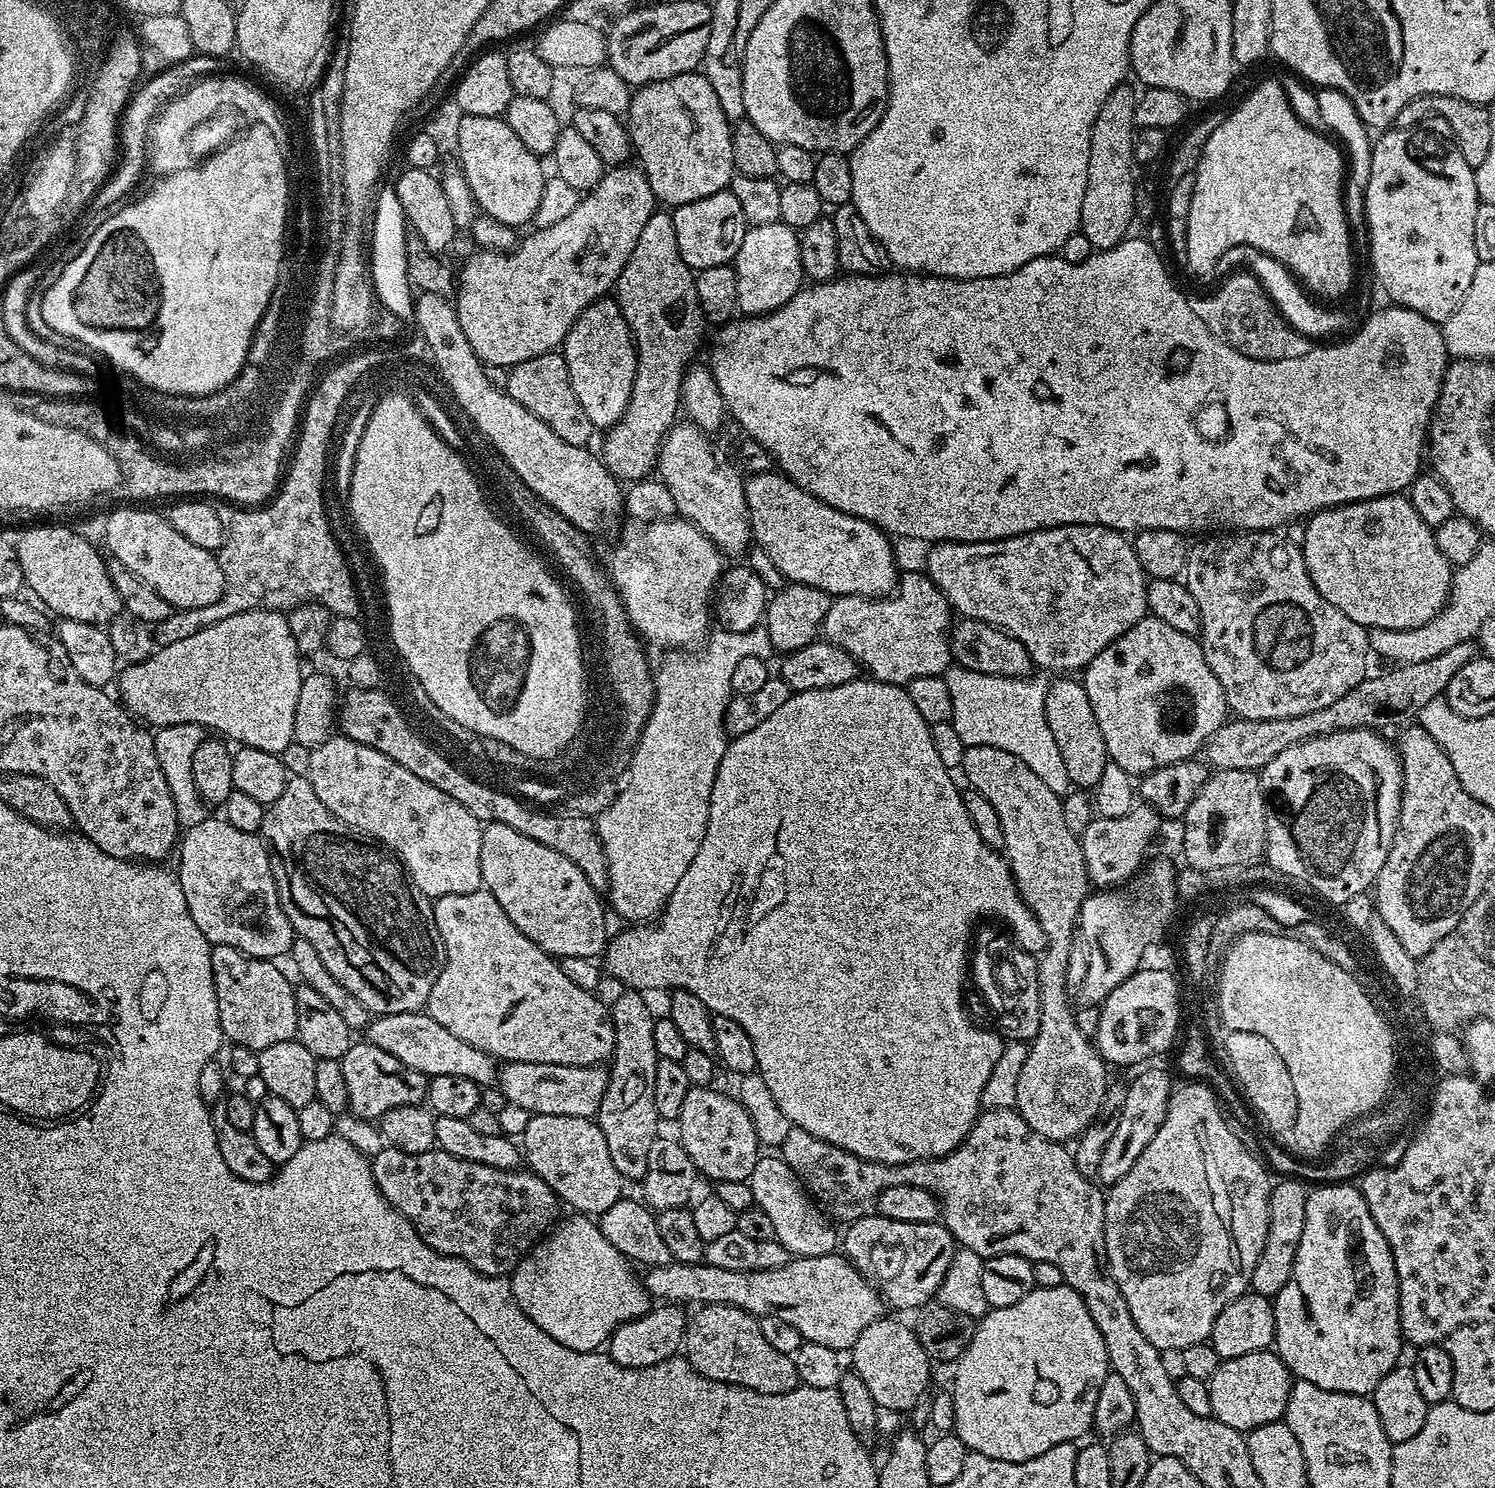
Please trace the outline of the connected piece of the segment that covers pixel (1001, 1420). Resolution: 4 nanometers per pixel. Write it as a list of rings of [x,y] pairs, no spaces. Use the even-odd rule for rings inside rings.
[[[1063,1283],[1053,1289],[1035,1287],[1022,1302],[1005,1308],[994,1308],[985,1314],[976,1325],[976,1333],[966,1346],[966,1350],[955,1361],[956,1377],[952,1380],[950,1391],[954,1398],[954,1422],[956,1423],[955,1435],[961,1440],[969,1452],[986,1454],[986,1458],[998,1458],[1002,1462],[1026,1462],[1030,1458],[1038,1458],[1038,1454],[1046,1454],[1050,1446],[1070,1444],[1079,1441],[1079,1436],[1084,1436],[1092,1428],[1092,1415],[1094,1406],[1098,1402],[1098,1390],[1102,1390],[1102,1382],[1110,1374],[1106,1346],[1102,1342],[1102,1334],[1098,1334],[1098,1326],[1094,1326],[1094,1318],[1090,1318],[1090,1310],[1086,1310],[1086,1302],[1074,1289]]]

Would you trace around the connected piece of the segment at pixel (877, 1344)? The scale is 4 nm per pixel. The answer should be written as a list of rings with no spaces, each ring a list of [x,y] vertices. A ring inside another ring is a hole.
[[[888,1319],[870,1322],[870,1326],[858,1334],[858,1342],[854,1342],[850,1350],[850,1368],[858,1374],[858,1378],[862,1378],[862,1382],[866,1382],[877,1408],[885,1413],[908,1412],[928,1388],[930,1358],[909,1325],[907,1328],[900,1320]]]

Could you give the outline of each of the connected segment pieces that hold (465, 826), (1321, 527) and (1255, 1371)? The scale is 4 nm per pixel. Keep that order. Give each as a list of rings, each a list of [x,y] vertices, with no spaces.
[[[333,734],[311,749],[309,758],[308,781],[310,786],[314,786],[314,794],[322,798],[322,806],[326,806],[326,810],[330,810],[330,814],[337,816],[342,823],[349,824],[393,853],[422,894],[429,898],[470,894],[481,887],[484,829],[480,820],[474,818],[462,802],[454,802],[450,794],[442,794],[442,790],[430,786],[430,782],[422,782],[418,774],[410,774],[410,770],[406,770],[406,766],[398,766],[394,758],[386,758],[386,754],[378,754],[378,750],[362,746],[362,742],[354,742],[343,734]]]
[[[1397,494],[1395,496],[1379,496],[1369,500],[1359,500],[1353,504],[1340,504],[1336,508],[1323,508],[1321,512],[1315,512],[1313,516],[1307,517],[1304,528],[1304,540],[1302,539],[1302,551],[1306,570],[1322,598],[1330,602],[1330,606],[1338,606],[1346,618],[1358,622],[1366,629],[1385,628],[1386,630],[1410,630],[1411,628],[1421,628],[1426,626],[1444,608],[1444,603],[1448,600],[1448,595],[1452,589],[1452,573],[1454,565],[1442,555],[1442,550],[1438,550],[1436,533],[1414,510],[1414,506],[1408,501],[1407,495]]]
[[[1275,1351],[1242,1354],[1242,1358],[1221,1360],[1218,1370],[1207,1380],[1210,1390],[1212,1416],[1226,1426],[1242,1433],[1250,1433],[1258,1426],[1266,1426],[1284,1419],[1294,1377]]]

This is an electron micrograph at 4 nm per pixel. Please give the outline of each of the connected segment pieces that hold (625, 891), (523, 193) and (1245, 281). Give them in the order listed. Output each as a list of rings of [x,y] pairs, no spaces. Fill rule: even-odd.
[[[763,626],[746,630],[745,633],[716,630],[695,654],[665,655],[668,657],[661,662],[660,669],[659,666],[655,669],[656,700],[649,714],[651,724],[648,724],[648,731],[644,735],[644,744],[640,745],[633,765],[632,782],[619,803],[610,805],[595,817],[608,863],[606,900],[611,911],[613,908],[622,919],[628,920],[624,922],[648,922],[659,917],[668,904],[670,894],[674,894],[674,886],[678,886],[682,874],[686,874],[690,862],[694,862],[694,854],[698,854],[706,834],[710,794],[714,790],[718,762],[722,762],[722,754],[730,743],[724,731],[724,715],[733,697],[730,677],[742,658],[768,658],[773,652],[770,634]]]
[[[465,116],[461,118],[458,146],[455,152],[458,165],[469,183],[476,207],[483,215],[519,229],[519,224],[532,224],[534,210],[542,199],[546,171],[541,157],[526,150],[518,134],[510,130],[507,120],[499,116]]]
[[[1237,271],[1219,286],[1210,296],[1195,296],[1182,288],[1176,296],[1180,296],[1180,300],[1188,304],[1188,312],[1204,324],[1204,332],[1208,332],[1216,344],[1224,344],[1228,352],[1243,360],[1252,360],[1252,364],[1284,364],[1284,360],[1304,360],[1304,356],[1312,356],[1312,352],[1330,351],[1330,343],[1308,338],[1293,329],[1273,305],[1257,278],[1249,272]]]

